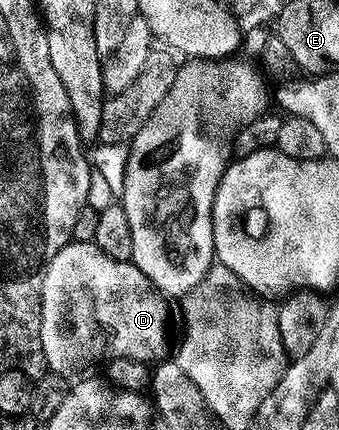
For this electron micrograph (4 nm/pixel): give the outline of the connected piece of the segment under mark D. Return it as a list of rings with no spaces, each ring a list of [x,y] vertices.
[[[69,241],[66,247],[62,247],[62,251],[58,251],[58,255],[54,255],[54,259],[50,259],[50,263],[44,269],[44,278],[42,279],[41,343],[47,372],[69,375],[68,373],[76,373],[79,369],[84,369],[87,365],[94,364],[95,361],[104,363],[113,357],[125,357],[126,359],[134,359],[145,363],[159,363],[165,360],[169,356],[167,304],[169,305],[169,302],[156,292],[155,287],[146,279],[146,275],[142,275],[142,271],[138,271],[138,267],[133,265],[131,261],[112,260],[91,241]]]

